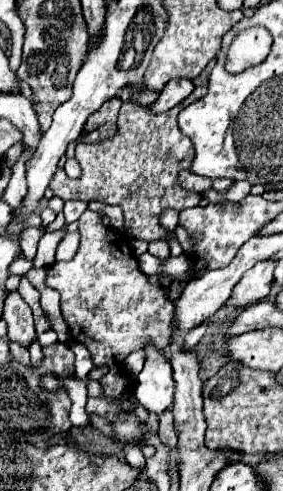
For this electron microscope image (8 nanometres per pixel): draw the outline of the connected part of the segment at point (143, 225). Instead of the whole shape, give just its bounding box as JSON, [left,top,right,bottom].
[49,86,207,242]

